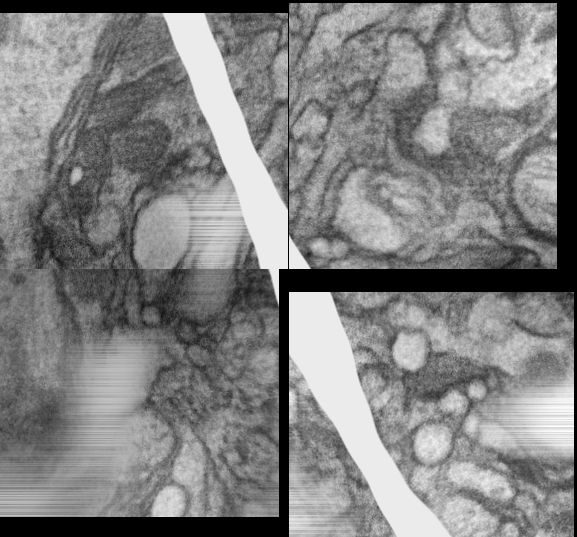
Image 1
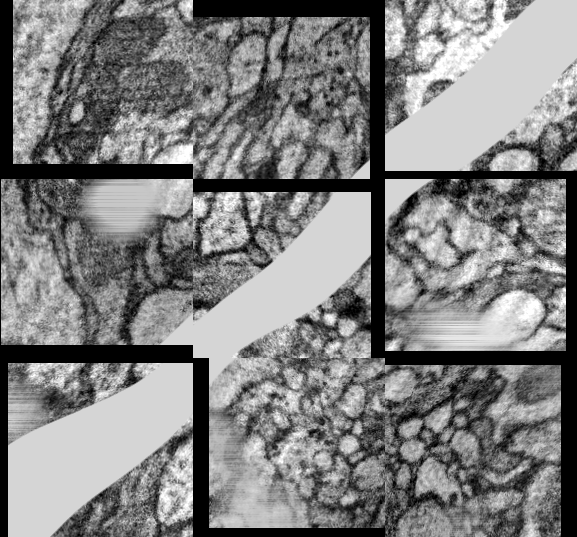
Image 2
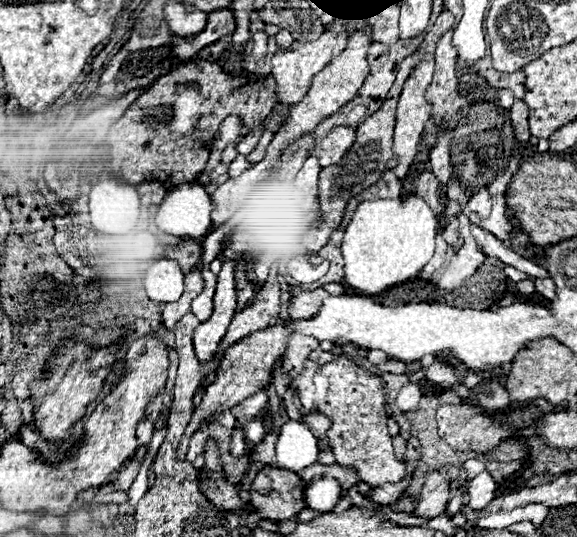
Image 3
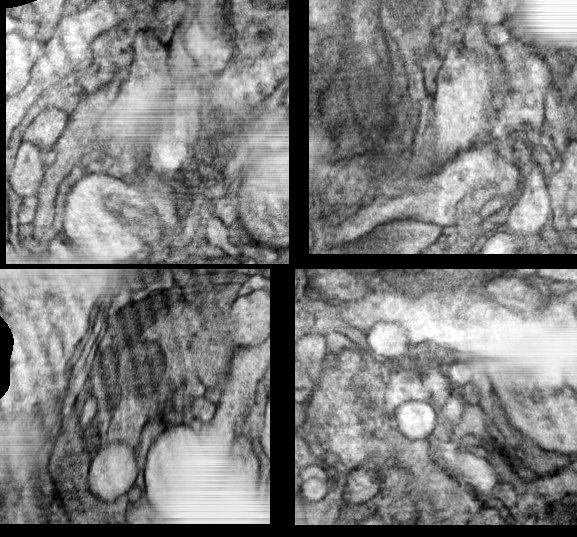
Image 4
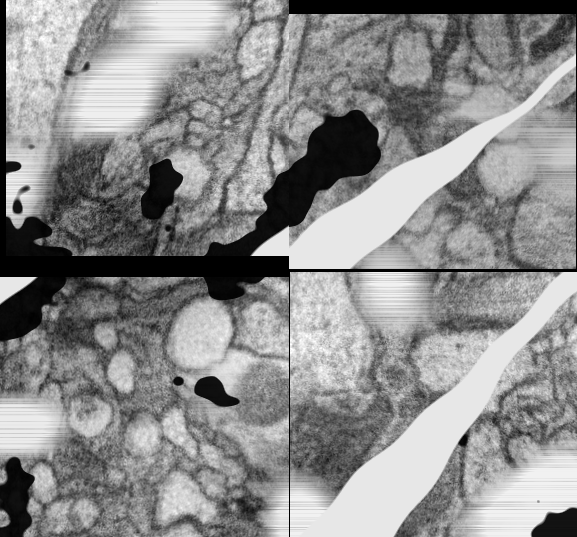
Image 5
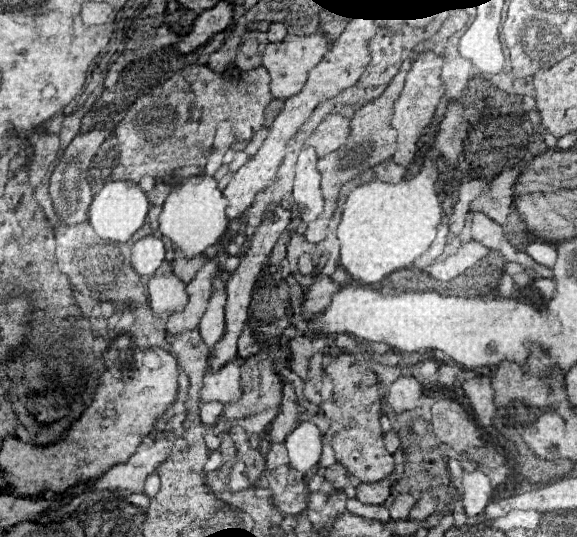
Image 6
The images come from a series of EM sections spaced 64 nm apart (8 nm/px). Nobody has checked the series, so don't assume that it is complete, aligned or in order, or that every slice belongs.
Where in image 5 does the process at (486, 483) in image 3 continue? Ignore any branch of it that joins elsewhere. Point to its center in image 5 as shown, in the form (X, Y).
(179, 499)

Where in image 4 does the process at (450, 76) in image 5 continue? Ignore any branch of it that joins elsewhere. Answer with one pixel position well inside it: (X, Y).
(186, 108)

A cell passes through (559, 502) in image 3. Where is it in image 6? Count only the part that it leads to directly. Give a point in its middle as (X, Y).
(569, 493)

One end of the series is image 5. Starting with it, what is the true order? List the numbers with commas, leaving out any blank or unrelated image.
5, 2, 1, 4, 6, 3

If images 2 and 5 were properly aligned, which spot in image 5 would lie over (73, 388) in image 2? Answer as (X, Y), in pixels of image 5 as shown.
(365, 390)

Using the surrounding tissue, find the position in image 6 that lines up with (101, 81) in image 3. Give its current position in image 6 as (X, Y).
(102, 89)

